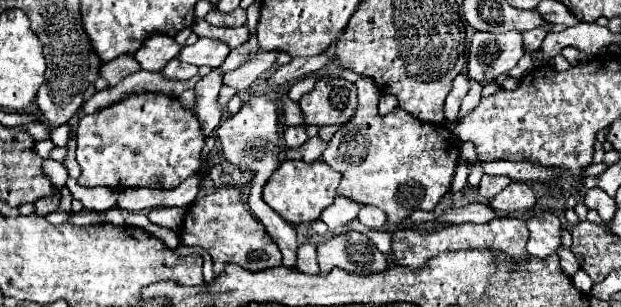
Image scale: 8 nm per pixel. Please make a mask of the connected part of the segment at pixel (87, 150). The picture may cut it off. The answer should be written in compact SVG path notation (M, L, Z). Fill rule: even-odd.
M144 92L132 94L126 100L120 100L108 108L102 108L94 114L86 114L80 120L76 132L78 148L76 160L82 168L82 176L78 182L82 186L108 186L112 190L122 188L176 188L188 176L202 170L202 148L204 148L204 134L196 116L190 110L184 110L180 102L166 94Z

